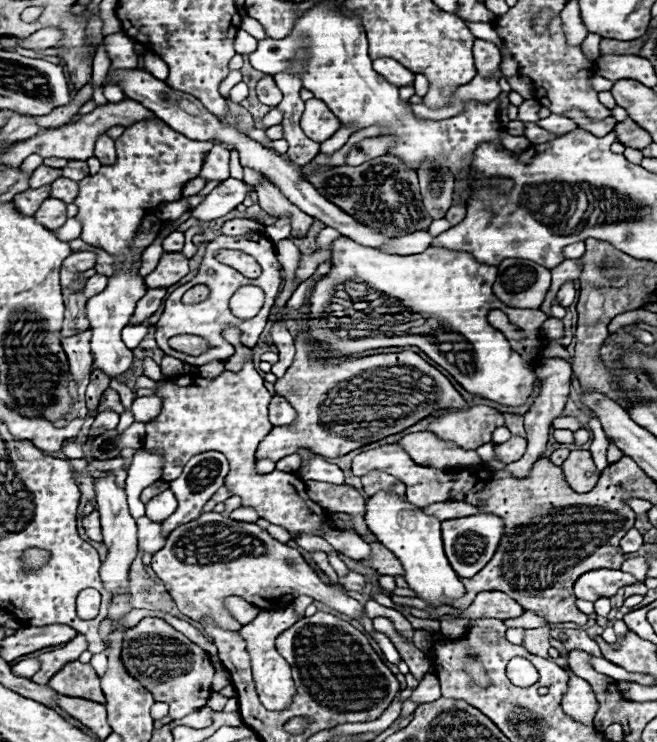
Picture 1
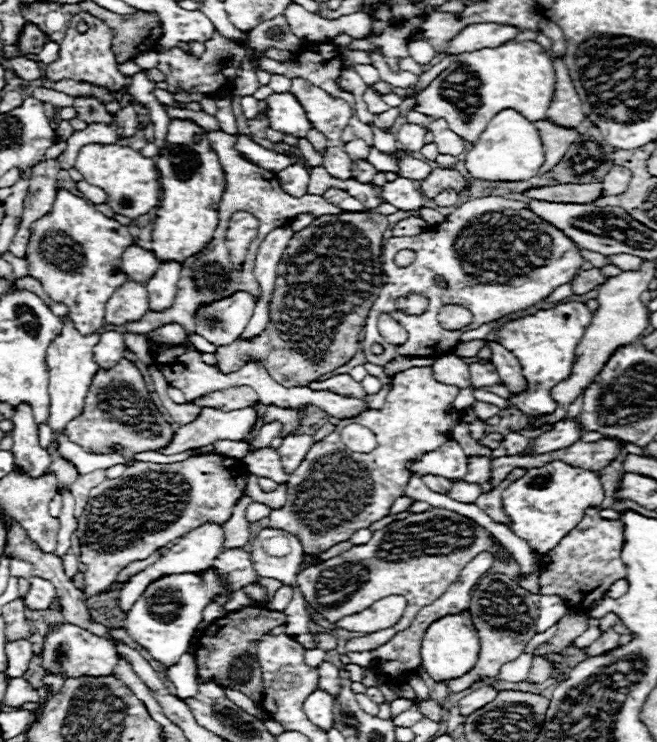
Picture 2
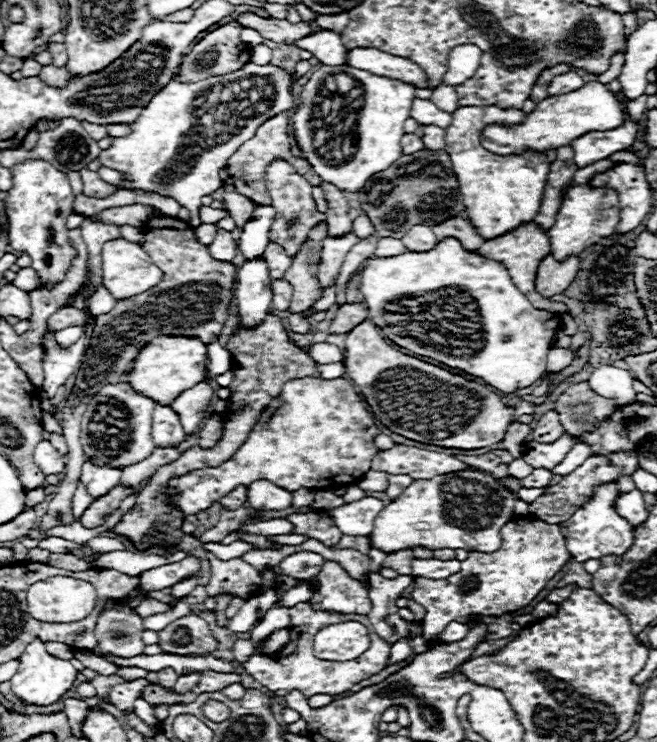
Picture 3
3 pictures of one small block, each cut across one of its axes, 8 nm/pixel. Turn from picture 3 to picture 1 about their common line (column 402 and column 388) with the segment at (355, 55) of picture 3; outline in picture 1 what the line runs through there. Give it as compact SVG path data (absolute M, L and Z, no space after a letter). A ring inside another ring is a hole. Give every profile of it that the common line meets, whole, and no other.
M392 58L374 60L374 70L382 74L390 84L396 84L396 86L410 86L414 82L414 72L410 72L408 68L404 68Z

